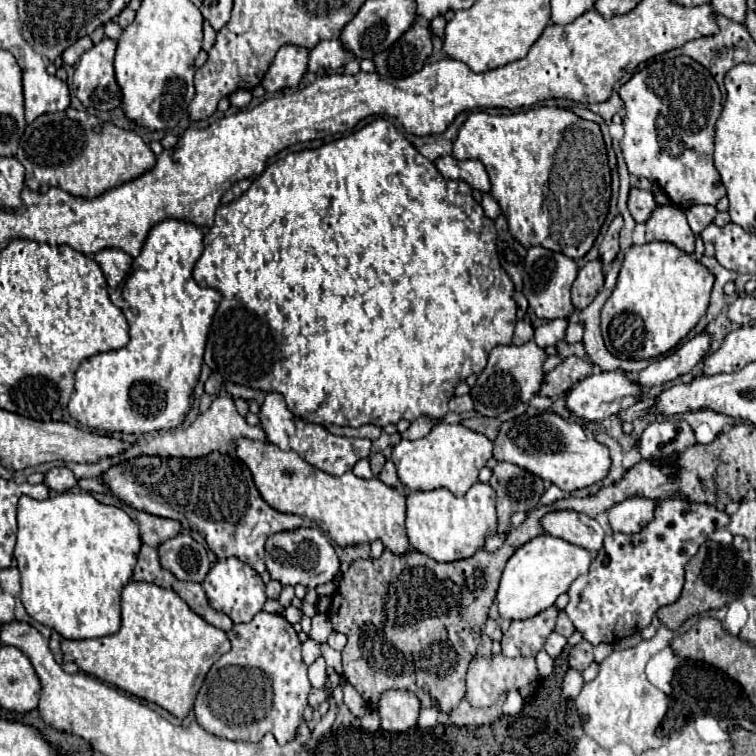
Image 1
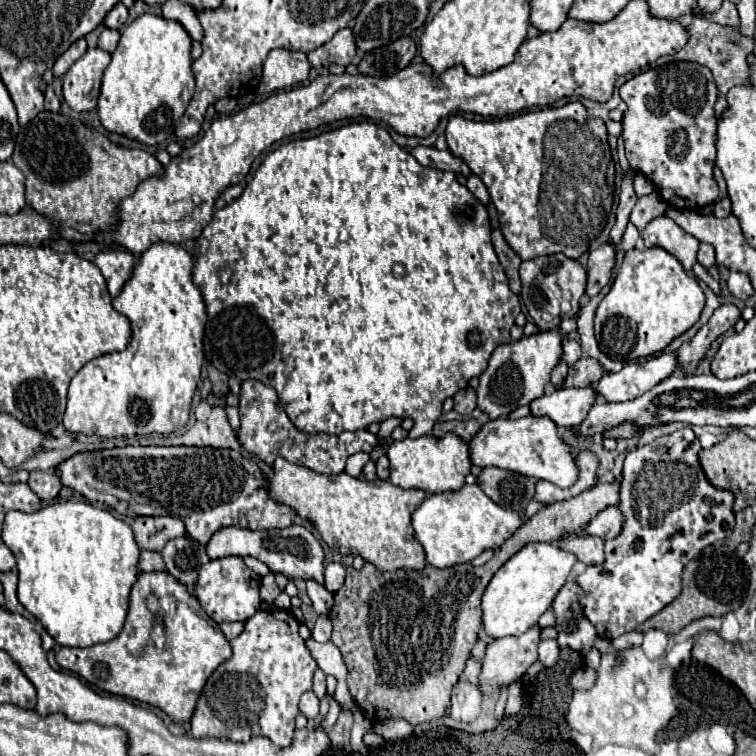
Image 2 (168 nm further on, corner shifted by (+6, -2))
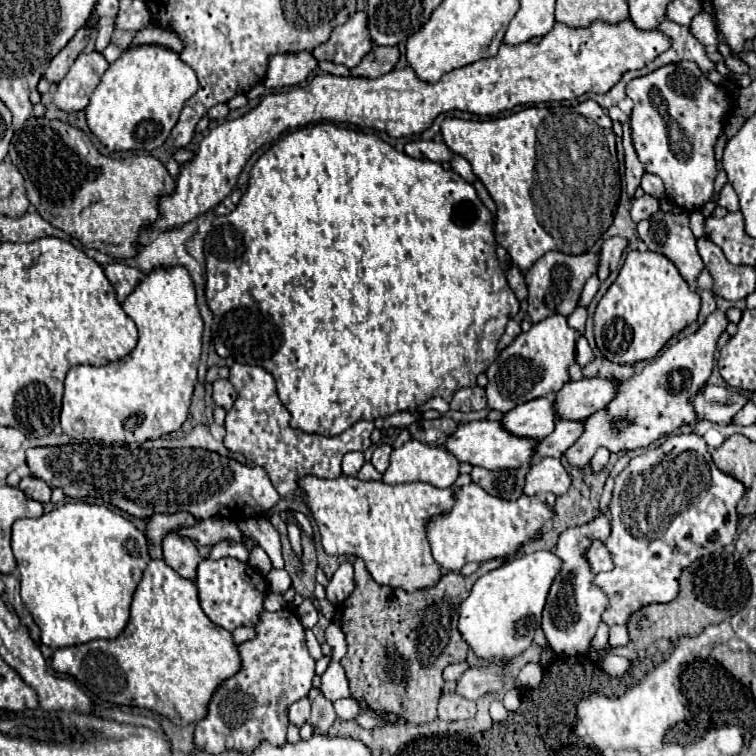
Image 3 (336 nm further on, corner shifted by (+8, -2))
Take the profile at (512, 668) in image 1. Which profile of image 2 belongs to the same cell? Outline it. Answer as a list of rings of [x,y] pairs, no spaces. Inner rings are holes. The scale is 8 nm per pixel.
[[[459,682],[453,688],[449,716],[455,718],[455,720],[471,722],[479,716],[481,700],[483,700],[483,694],[481,694],[479,686],[473,686],[471,682]]]

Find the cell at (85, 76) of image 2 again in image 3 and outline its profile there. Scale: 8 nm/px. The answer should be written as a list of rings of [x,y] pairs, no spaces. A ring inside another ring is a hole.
[[[99,52],[79,54],[67,76],[59,82],[59,88],[53,96],[55,106],[65,112],[83,110],[89,102],[91,92],[101,82],[107,66],[107,60]]]

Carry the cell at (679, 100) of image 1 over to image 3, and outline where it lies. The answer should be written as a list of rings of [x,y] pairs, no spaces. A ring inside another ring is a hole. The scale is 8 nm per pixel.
[[[691,62],[667,64],[647,76],[631,80],[631,84],[627,84],[627,96],[635,102],[631,112],[631,132],[633,146],[645,172],[657,174],[665,182],[665,192],[675,206],[681,206],[687,212],[701,210],[715,194],[715,144],[723,130],[723,122],[733,112],[731,96],[721,86],[709,82],[707,76],[697,68],[697,64]]]

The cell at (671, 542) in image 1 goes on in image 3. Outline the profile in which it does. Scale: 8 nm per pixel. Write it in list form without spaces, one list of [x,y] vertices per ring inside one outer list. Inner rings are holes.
[[[697,434],[669,436],[659,448],[635,456],[615,478],[615,490],[609,504],[611,536],[605,546],[613,556],[615,568],[611,572],[595,574],[595,584],[609,596],[609,608],[603,614],[603,622],[607,622],[607,626],[627,624],[627,616],[641,606],[675,600],[683,568],[733,542],[737,534],[735,508],[743,494],[745,486],[735,476],[729,476],[715,466],[705,440]]]

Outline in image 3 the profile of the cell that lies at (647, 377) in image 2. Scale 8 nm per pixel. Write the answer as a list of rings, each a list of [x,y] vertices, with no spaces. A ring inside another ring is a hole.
[[[583,378],[577,382],[567,382],[555,394],[555,416],[559,420],[585,420],[599,408],[605,408],[615,396],[613,380]]]

